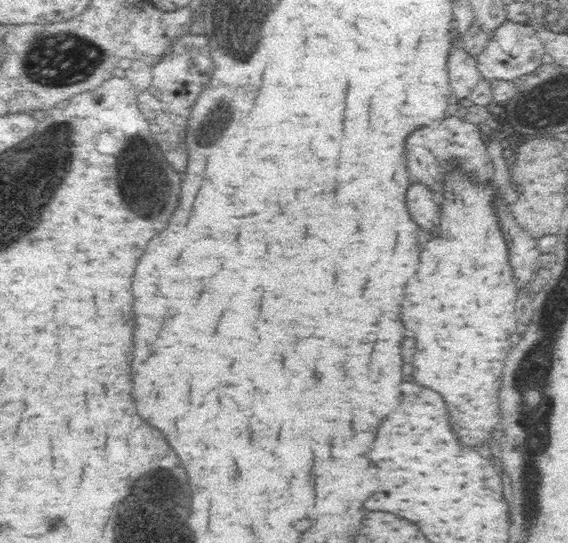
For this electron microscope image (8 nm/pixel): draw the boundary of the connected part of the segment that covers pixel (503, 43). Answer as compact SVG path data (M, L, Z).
M506 19L496 31L492 32L491 40L478 54L477 67L481 78L486 80L510 80L515 82L518 77L529 78L542 64L542 56L546 49L542 39L538 37L535 27L531 24L515 24Z

